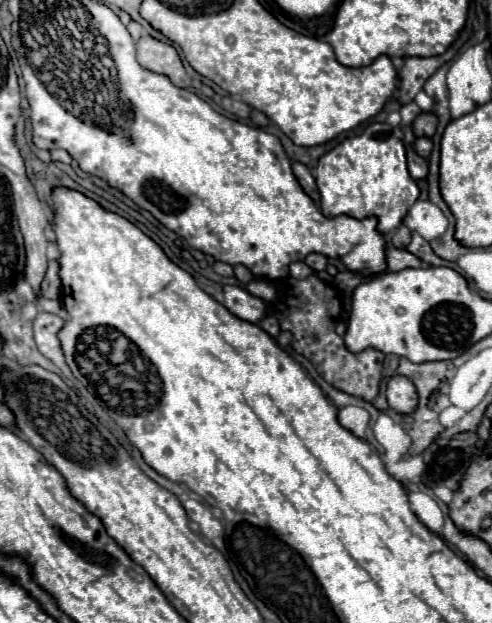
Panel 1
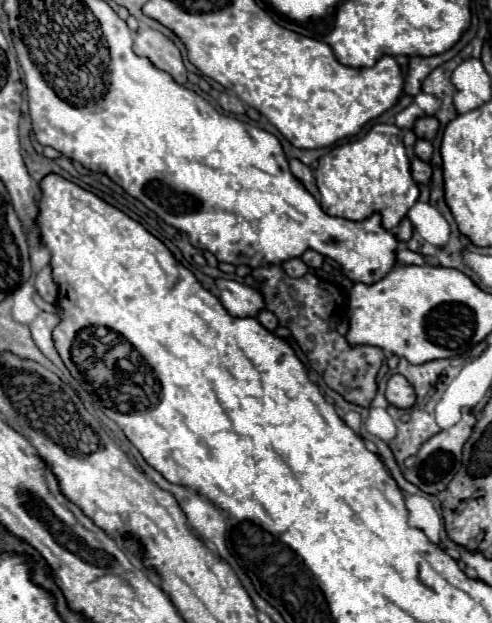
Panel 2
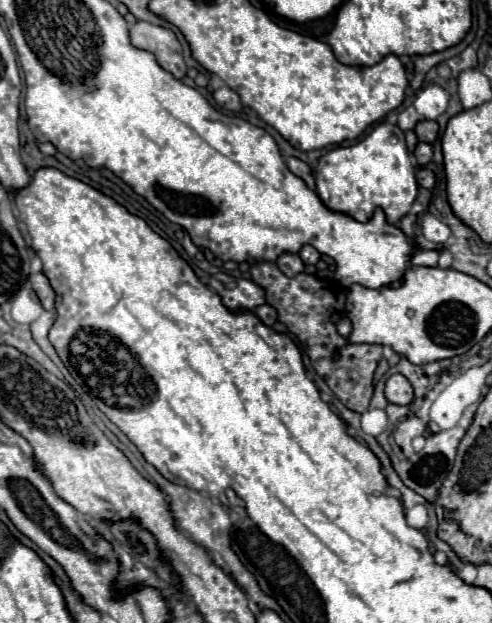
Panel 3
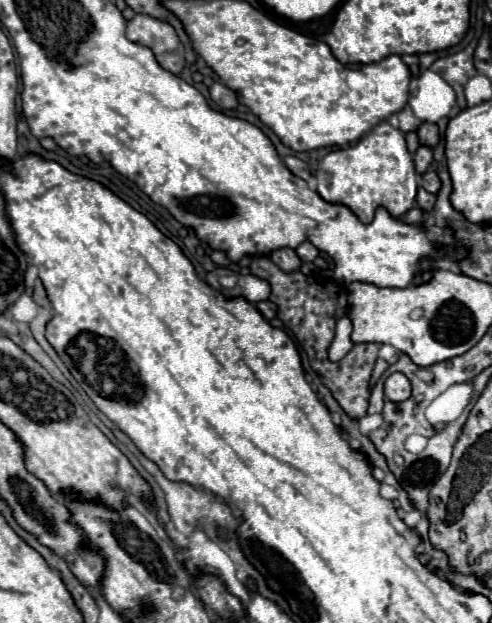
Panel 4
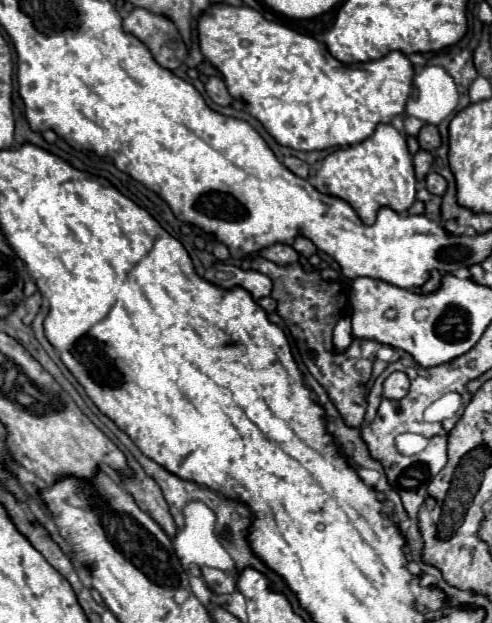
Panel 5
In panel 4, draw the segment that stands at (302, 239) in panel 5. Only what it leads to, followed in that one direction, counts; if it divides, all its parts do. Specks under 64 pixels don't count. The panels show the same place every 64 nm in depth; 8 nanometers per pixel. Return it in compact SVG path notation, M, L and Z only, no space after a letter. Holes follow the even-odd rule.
M302 242L298 248L296 248L296 254L304 260L304 262L312 262L316 256L318 256L318 248L310 242Z

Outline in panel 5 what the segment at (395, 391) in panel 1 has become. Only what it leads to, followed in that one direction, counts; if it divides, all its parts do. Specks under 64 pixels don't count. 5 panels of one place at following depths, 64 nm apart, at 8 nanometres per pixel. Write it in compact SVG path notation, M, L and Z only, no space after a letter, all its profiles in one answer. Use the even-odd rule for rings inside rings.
M392 372L386 380L384 380L384 396L390 400L400 400L408 394L410 388L410 380L404 372Z

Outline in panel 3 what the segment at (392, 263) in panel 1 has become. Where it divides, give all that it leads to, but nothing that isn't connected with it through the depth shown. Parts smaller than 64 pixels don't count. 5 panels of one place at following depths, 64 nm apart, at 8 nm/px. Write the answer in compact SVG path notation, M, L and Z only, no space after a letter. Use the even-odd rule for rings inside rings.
M422 250L414 254L412 264L414 266L436 266L436 260L438 260L438 250Z

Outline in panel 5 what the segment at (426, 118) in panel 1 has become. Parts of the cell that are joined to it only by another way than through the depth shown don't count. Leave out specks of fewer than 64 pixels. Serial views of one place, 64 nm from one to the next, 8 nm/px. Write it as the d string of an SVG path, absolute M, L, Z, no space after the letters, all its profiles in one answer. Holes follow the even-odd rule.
M432 124L422 126L422 130L420 130L420 134L418 134L418 142L420 142L420 148L422 148L422 150L434 152L434 150L442 144L442 138L440 138L440 134L438 134L438 128L432 126Z

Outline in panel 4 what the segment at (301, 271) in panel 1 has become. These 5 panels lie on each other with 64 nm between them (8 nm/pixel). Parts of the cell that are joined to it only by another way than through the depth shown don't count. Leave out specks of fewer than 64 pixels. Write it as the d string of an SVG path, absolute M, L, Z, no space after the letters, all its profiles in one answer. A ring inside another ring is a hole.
M278 248L278 250L270 252L268 258L284 272L292 272L292 270L300 268L300 258L296 256L296 252L292 248Z

